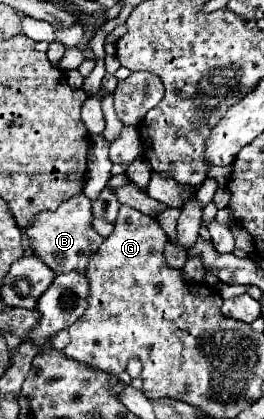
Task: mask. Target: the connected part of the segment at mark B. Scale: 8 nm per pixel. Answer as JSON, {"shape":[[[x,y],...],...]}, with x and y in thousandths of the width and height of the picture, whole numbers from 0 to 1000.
{"shape":[[[307,463],[277,477],[254,477],[201,506],[155,506],[125,539],[102,544],[102,563],[117,568],[117,592],[155,611],[155,621],[208,649],[314,649],[337,621],[367,606],[375,587],[390,582],[390,563],[352,544],[352,511],[345,511],[345,477]]]}

